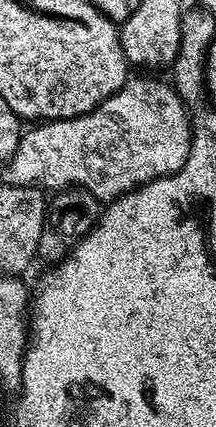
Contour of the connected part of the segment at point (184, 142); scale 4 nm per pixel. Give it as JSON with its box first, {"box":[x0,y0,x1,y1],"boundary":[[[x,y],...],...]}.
{"box":[39,75,193,203],"boundary":[[[155,75],[139,76],[143,77],[132,76],[113,96],[85,115],[64,121],[43,122],[47,126],[47,177],[42,176],[39,185],[44,190],[62,191],[78,187],[89,191],[99,202],[110,203],[185,167],[191,154],[193,136],[193,121],[188,106],[180,99],[174,84],[167,82],[166,85]]]}

